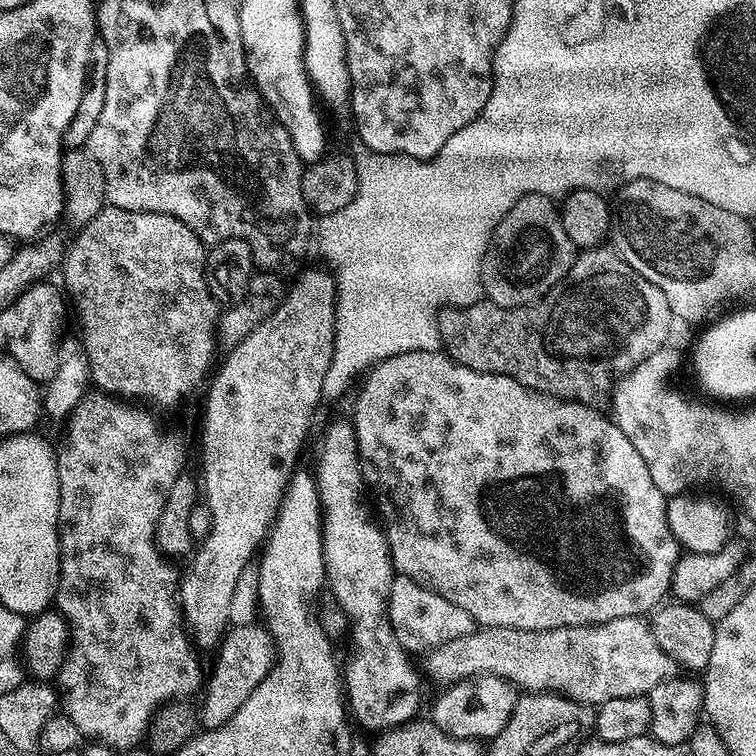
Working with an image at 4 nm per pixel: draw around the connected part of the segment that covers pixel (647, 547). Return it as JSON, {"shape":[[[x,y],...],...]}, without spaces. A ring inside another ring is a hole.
{"shape":[[[440,350],[388,356],[375,365],[363,380],[350,421],[356,431],[363,482],[371,491],[373,488],[380,492],[380,508],[388,523],[389,553],[399,575],[409,576],[423,588],[446,598],[446,602],[454,602],[454,606],[462,606],[477,625],[535,632],[577,628],[580,624],[605,624],[627,616],[640,618],[651,613],[669,595],[672,575],[682,549],[668,525],[666,497],[654,486],[654,478],[650,478],[650,470],[646,462],[642,462],[642,454],[634,450],[630,438],[622,434],[615,420],[605,413],[604,417],[602,413],[595,412],[597,409],[587,404],[555,400],[552,396],[530,390],[514,382],[514,378],[493,372],[475,372]]]}

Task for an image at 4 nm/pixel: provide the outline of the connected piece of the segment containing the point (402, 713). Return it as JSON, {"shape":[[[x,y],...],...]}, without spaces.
{"shape":[[[388,623],[383,627],[379,639],[372,640],[372,648],[364,648],[364,644],[350,644],[350,650],[355,652],[356,660],[346,660],[342,672],[342,688],[347,693],[346,704],[354,720],[356,715],[362,727],[383,730],[417,719],[421,673],[418,668],[416,673],[415,666],[408,661],[411,660],[409,653],[398,642],[392,625]]]}

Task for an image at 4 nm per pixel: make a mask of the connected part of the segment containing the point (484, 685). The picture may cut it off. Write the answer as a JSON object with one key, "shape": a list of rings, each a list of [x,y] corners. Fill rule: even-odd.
{"shape":[[[471,676],[447,685],[444,692],[432,704],[430,719],[448,736],[456,740],[475,740],[487,742],[493,740],[510,722],[510,714],[518,699],[518,689],[509,680],[497,676]]]}

